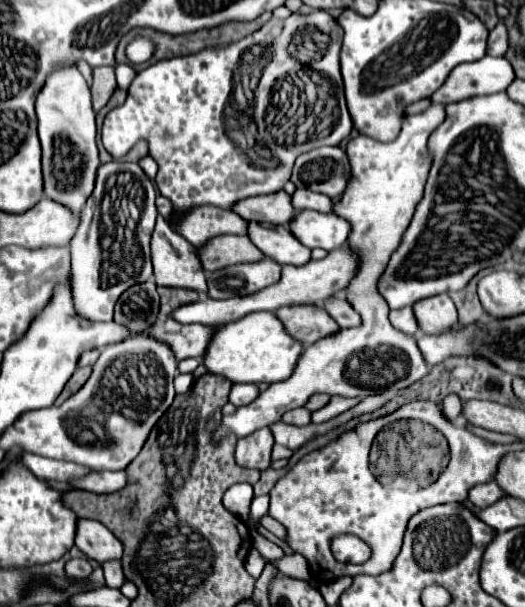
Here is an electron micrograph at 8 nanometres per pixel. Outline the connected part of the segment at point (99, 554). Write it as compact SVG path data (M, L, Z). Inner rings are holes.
M78 519L76 547L88 559L98 561L100 565L106 561L118 561L124 553L122 543L114 537L112 531L108 531L98 521L88 521L88 519Z

